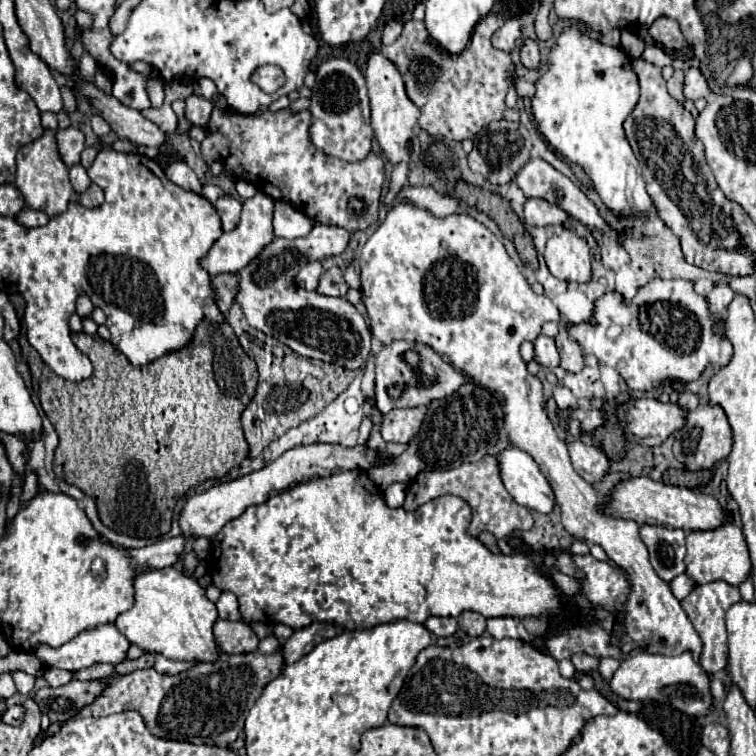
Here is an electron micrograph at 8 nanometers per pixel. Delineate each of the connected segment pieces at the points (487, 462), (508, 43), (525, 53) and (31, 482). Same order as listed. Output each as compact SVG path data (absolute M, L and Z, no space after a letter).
M487 455L485 459L481 459L477 463L465 463L457 469L451 469L451 471L419 473L413 479L413 487L411 487L411 483L407 485L407 497L405 497L403 509L411 511L411 509L427 503L427 499L435 499L435 497L441 497L447 493L461 497L471 507L473 519L467 529L467 533L471 537L477 537L481 531L489 531L497 539L503 539L503 537L511 535L513 531L527 531L533 527L533 517L531 517L529 509L515 505L511 495L505 491L499 469L497 469L497 455Z
M509 19L495 35L493 35L493 45L497 47L497 49L501 49L501 51L505 51L505 53L511 53L513 51L513 47L515 47L515 43L521 39L523 35L521 35L521 25L519 25L519 21L517 19Z
M525 39L523 47L521 47L521 63L527 69L533 69L533 71L539 71L541 69L541 53L539 53L535 41Z
M33 470L26 473L26 478L23 486L23 492L20 496L20 507L24 507L27 502L32 499L38 491L38 476Z

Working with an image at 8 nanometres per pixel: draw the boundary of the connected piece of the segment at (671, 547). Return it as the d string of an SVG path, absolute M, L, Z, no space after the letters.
M643 525L639 533L649 549L651 565L663 581L669 583L685 573L685 533L681 529L669 531L655 525Z

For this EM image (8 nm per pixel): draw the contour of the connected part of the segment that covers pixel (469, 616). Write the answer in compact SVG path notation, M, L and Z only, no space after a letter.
M465 611L459 615L459 627L469 635L469 637L479 637L485 633L485 625L487 625L487 619L479 613L473 613L473 611Z

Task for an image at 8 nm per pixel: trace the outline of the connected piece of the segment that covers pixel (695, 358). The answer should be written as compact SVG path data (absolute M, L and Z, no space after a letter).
M653 279L639 289L639 293L629 305L623 305L619 293L607 293L595 303L595 321L595 327L587 323L573 325L569 329L571 337L581 345L583 353L593 353L601 365L617 369L621 377L627 381L627 385L635 391L655 389L663 379L695 381L707 365L723 367L733 357L731 343L711 331L715 317L709 313L705 297L697 295L689 281Z

